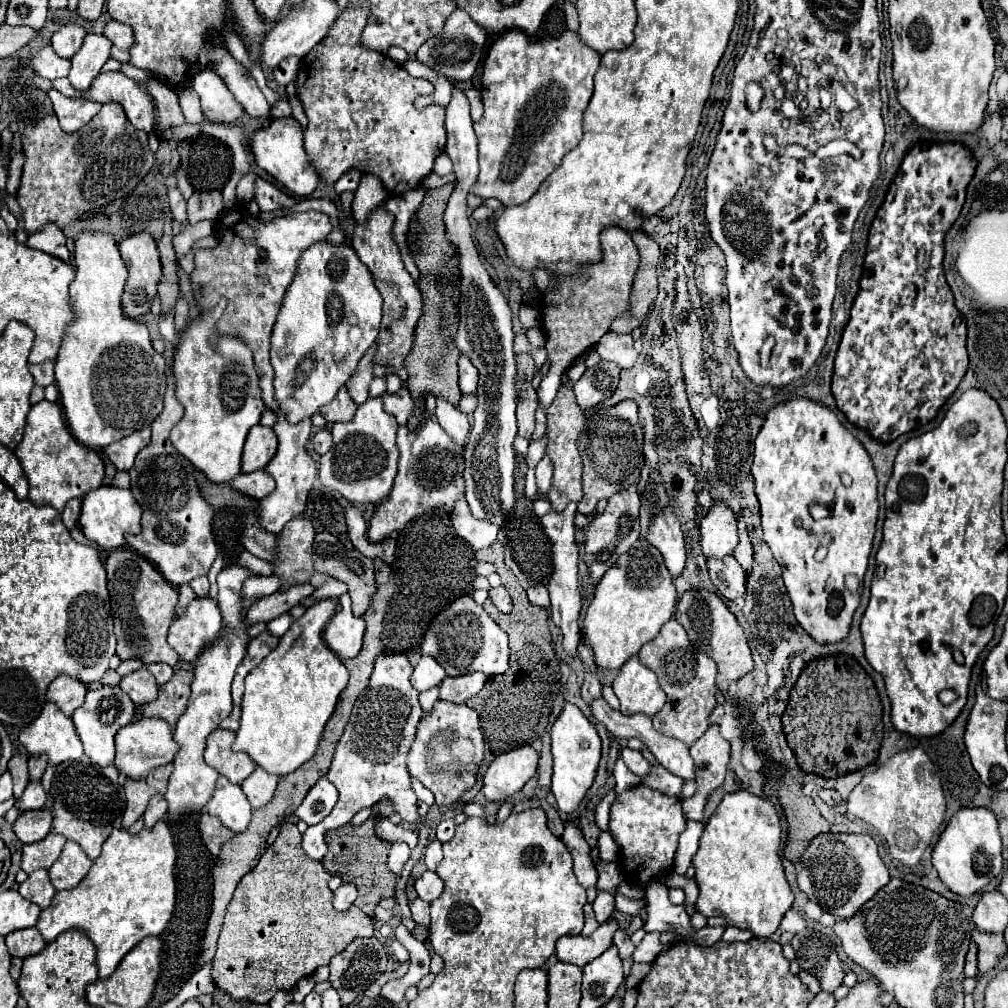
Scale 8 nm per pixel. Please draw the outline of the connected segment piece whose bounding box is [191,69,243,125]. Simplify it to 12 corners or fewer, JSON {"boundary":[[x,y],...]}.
{"boundary":[[215,71],[191,77],[201,111],[229,125],[243,115]]}

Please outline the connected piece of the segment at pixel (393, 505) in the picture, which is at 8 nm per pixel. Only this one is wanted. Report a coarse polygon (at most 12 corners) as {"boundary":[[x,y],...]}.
{"boundary":[[437,419],[399,427],[399,471],[369,539],[451,513],[463,453]]}

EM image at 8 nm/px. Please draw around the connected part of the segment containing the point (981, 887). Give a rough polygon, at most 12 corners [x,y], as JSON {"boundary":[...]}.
{"boundary":[[959,809],[933,847],[939,879],[959,895],[1003,873],[997,817]]}

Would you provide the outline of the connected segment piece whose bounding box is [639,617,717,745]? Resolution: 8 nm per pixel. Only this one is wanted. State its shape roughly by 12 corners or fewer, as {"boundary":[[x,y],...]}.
{"boundary":[[671,617],[639,659],[667,693],[653,727],[691,745],[717,705],[717,665]]}

